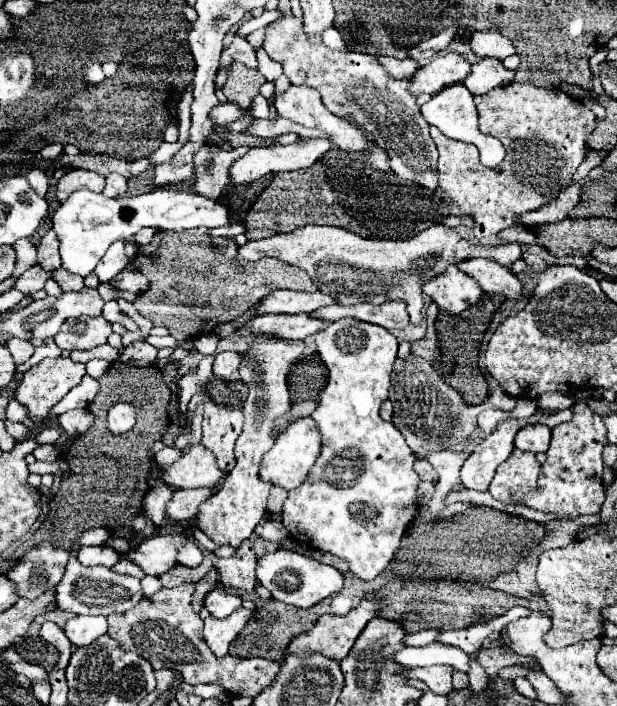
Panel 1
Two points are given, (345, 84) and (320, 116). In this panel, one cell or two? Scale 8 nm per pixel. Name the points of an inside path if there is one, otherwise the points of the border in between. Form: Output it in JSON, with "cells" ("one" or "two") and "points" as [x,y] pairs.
{"cells":"two","points":[[292,85],[308,86],[318,90],[323,104],[329,112],[356,122],[356,125],[362,126],[368,132],[368,135]]}

